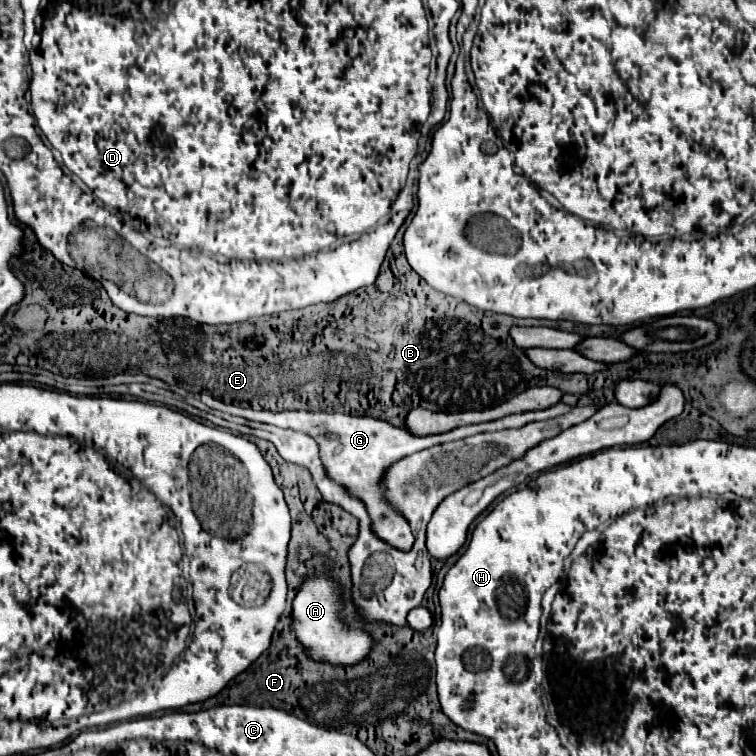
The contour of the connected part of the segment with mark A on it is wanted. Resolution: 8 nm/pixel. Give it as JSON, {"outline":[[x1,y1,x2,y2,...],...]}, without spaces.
{"outline":[[310,576,294,598,292,630,296,632,298,640,308,648,306,652,314,660,350,666,350,664,356,664,368,656,368,652,372,648,372,638,362,628,358,628,358,630,344,628,344,624,338,620,338,610,342,608,338,594,340,594,340,584,332,576,328,576,328,578,326,576,322,576,322,578]]}

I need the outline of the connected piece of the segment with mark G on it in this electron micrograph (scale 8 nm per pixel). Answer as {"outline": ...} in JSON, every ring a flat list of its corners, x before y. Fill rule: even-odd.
{"outline":[[556,404,554,408,546,408,546,410,536,410,536,412,516,412,516,414,508,414,500,420,492,420,492,422,482,422,482,424,472,424,472,426,462,426,462,428,454,428,450,432,442,432,442,434,430,434,430,436,412,436,408,434,406,428,396,428,384,420,376,420,370,416,350,416,350,414,340,414,340,412,304,412,304,410,294,410,294,412,254,412,254,410,244,410,244,408,234,408,234,406,224,406,224,412,230,412,234,416,242,416,246,420,256,420,256,422,266,422,266,424,274,424,280,428,292,428,292,430,302,430,308,436,312,436,318,442,320,448,320,460,324,464,324,470,328,472,328,478,336,484,340,484,352,498,358,498,364,502,364,506,368,508,368,516,372,522,372,532,376,532,376,536,380,536,380,540,386,540,386,544,392,544,394,548,400,548,402,552,408,552,414,544,414,534,408,528,408,522,394,512,388,504,384,504,384,500,380,498,380,478,384,474,384,470,388,466,392,466,396,460,436,446,436,444,444,444,450,440,462,440,466,436,474,436,478,432,492,432,492,430,504,430,504,428,520,428,528,422,536,422,536,420,548,420,548,418,556,418,560,414,566,414,570,410,570,406,566,404]]}

